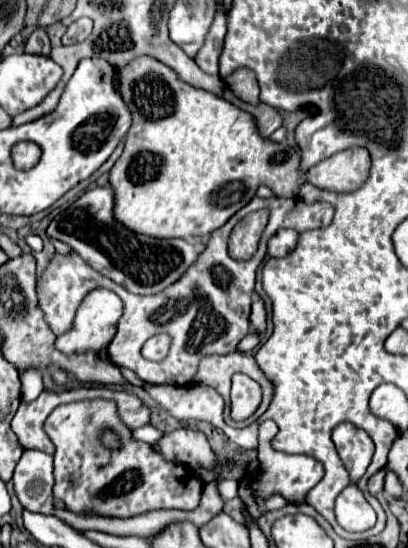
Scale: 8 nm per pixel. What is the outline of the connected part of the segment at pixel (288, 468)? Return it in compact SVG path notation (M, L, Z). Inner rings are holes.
M258 444L258 460L260 460L260 474L252 480L254 490L260 496L270 496L270 492L280 492L288 502L302 504L304 496L322 480L324 468L318 460L306 455L287 455L283 452L272 450L270 444Z

